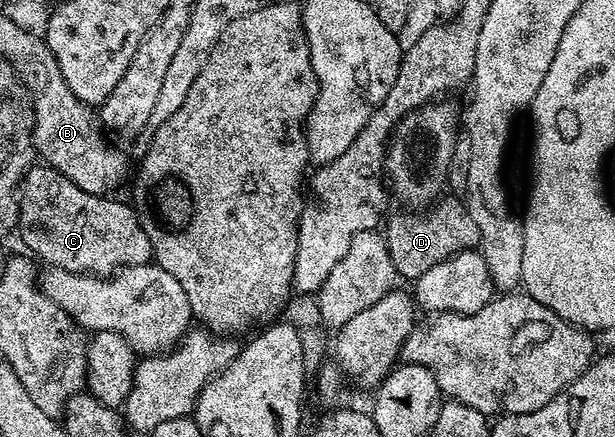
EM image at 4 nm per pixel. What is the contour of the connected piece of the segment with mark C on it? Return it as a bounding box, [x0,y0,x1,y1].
[18,166,153,278]

